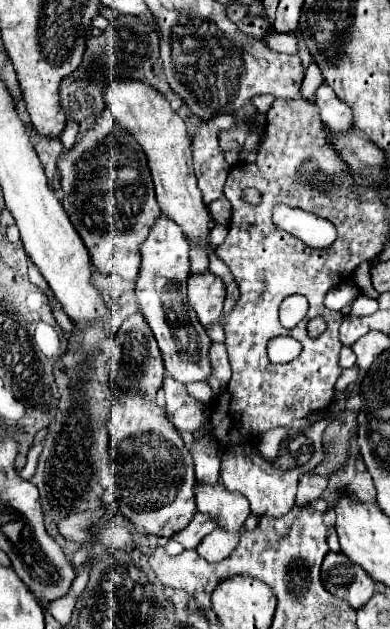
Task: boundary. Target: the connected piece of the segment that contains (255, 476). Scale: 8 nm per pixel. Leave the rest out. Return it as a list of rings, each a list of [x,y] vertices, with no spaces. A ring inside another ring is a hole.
[[[346,393],[335,395],[335,404],[333,402],[326,410],[327,418],[321,420],[312,425],[312,427],[305,428],[302,431],[307,439],[313,441],[314,453],[309,461],[300,465],[295,470],[289,470],[289,472],[281,472],[279,468],[273,468],[265,458],[259,456],[259,452],[255,450],[253,444],[249,444],[249,448],[245,448],[245,444],[237,444],[237,448],[229,448],[229,452],[223,452],[223,458],[221,458],[221,482],[225,484],[225,488],[229,490],[235,490],[235,492],[241,492],[249,504],[251,504],[251,512],[253,514],[265,514],[265,516],[283,516],[287,514],[293,504],[295,504],[295,494],[297,494],[297,482],[299,482],[299,476],[303,472],[307,472],[317,465],[319,465],[324,459],[322,435],[325,428],[338,416],[340,416],[346,409]]]

